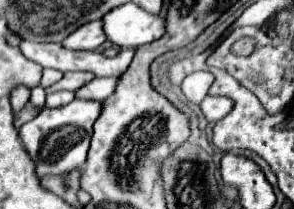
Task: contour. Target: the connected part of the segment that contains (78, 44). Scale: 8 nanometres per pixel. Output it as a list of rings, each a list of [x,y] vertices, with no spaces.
[[[94,20],[94,22],[80,26],[76,32],[72,32],[62,42],[62,46],[68,50],[98,50],[104,42],[106,42],[104,24],[102,24],[102,20]]]

